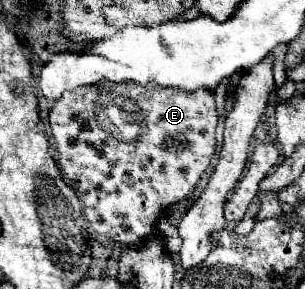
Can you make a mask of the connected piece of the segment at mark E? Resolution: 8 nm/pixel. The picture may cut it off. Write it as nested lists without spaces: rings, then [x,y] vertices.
[[[122,82],[122,84],[90,84],[88,88],[80,88],[76,92],[64,92],[64,96],[54,104],[54,108],[50,110],[50,126],[46,121],[40,120],[40,129],[46,135],[49,144],[50,154],[56,162],[56,168],[58,168],[58,174],[60,178],[76,192],[80,200],[80,206],[82,208],[82,216],[86,220],[86,226],[88,226],[88,237],[93,235],[108,236],[110,240],[118,242],[118,244],[126,244],[126,246],[132,246],[132,244],[138,244],[142,242],[154,228],[156,228],[156,222],[158,218],[162,216],[162,212],[174,204],[174,202],[180,202],[184,200],[198,184],[198,180],[202,178],[202,174],[206,172],[206,168],[210,166],[210,160],[214,156],[214,150],[216,150],[216,124],[218,124],[218,112],[216,112],[216,104],[214,104],[214,94],[208,92],[208,90],[196,90],[196,92],[178,92],[174,88],[164,88],[164,90],[154,90],[154,102],[138,102],[142,96],[142,88],[138,84],[132,84],[132,82]]]

